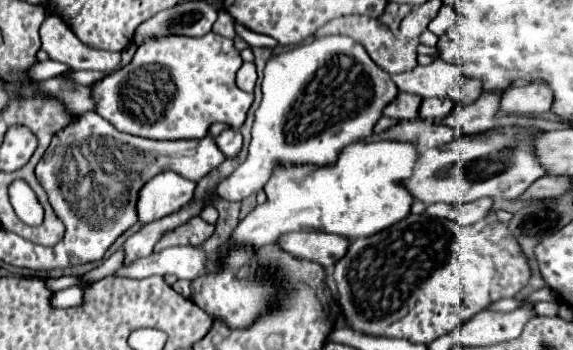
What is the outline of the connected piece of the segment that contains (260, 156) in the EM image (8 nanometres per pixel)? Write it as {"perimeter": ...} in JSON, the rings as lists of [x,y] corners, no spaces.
{"perimeter":[[[322,36],[312,40],[312,44],[302,44],[272,56],[264,68],[262,94],[264,98],[256,110],[248,156],[226,180],[218,184],[218,194],[230,202],[240,202],[250,194],[258,194],[272,176],[274,168],[280,164],[334,164],[342,148],[372,136],[374,124],[382,116],[382,108],[394,100],[398,88],[390,74],[378,68],[358,42],[348,36]]]}

